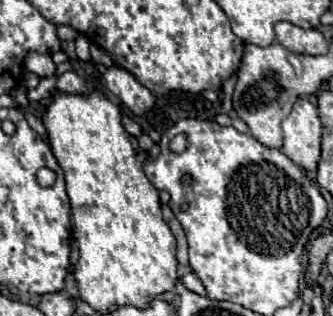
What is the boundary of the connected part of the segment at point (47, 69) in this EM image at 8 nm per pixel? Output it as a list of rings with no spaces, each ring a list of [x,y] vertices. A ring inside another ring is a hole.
[[[29,53],[25,59],[25,67],[33,73],[37,73],[39,77],[53,77],[57,65],[53,63],[53,59],[49,55],[39,55],[39,53]]]

